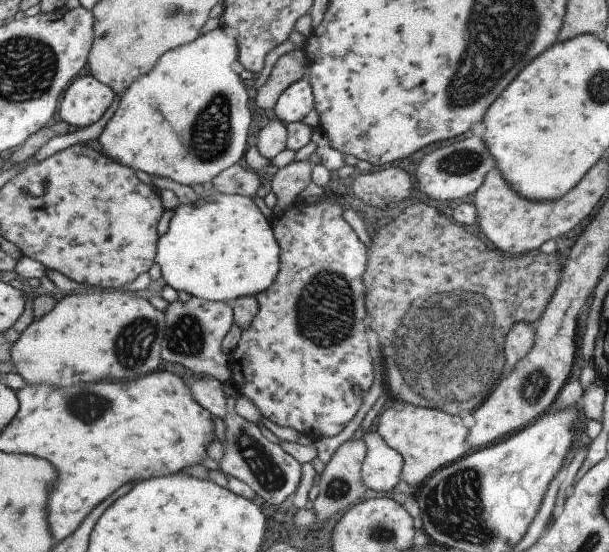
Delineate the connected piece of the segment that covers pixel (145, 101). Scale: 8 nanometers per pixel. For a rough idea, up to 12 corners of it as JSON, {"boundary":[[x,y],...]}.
{"boundary":[[238,37],[170,50],[99,138],[193,186],[249,150]]}

